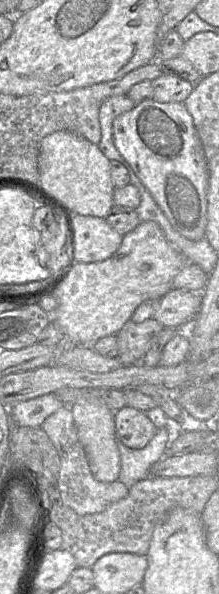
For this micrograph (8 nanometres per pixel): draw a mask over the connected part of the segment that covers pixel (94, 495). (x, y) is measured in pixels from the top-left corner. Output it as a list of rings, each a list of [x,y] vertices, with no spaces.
[[[63,406],[45,419],[41,428],[47,433],[60,457],[60,471],[57,479],[57,490],[62,502],[77,514],[84,516],[100,513],[111,504],[126,497],[129,488],[119,480],[100,482],[91,473],[86,452],[77,436],[73,413],[68,406]]]

